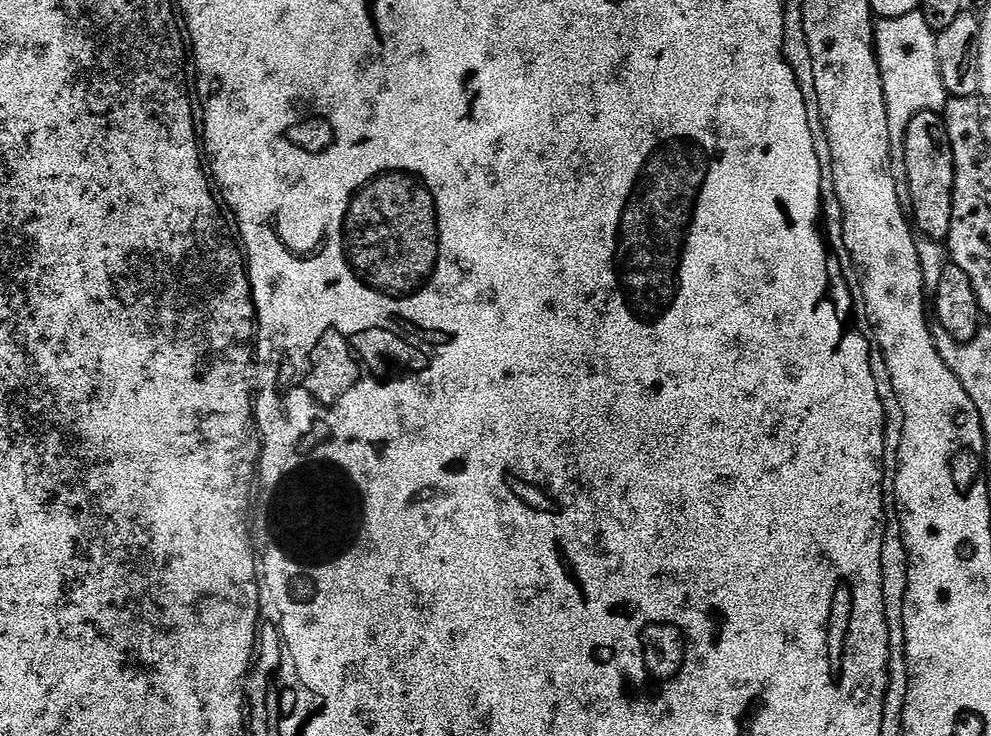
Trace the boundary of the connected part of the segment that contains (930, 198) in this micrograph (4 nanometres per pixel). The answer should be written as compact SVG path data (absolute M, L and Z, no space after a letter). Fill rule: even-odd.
M920 111L909 117L904 130L902 142L902 160L904 162L904 176L908 188L906 192L906 204L913 229L927 240L942 242L947 239L952 213L952 186L953 168L951 153L947 147L947 136L944 130L944 119L937 112Z

